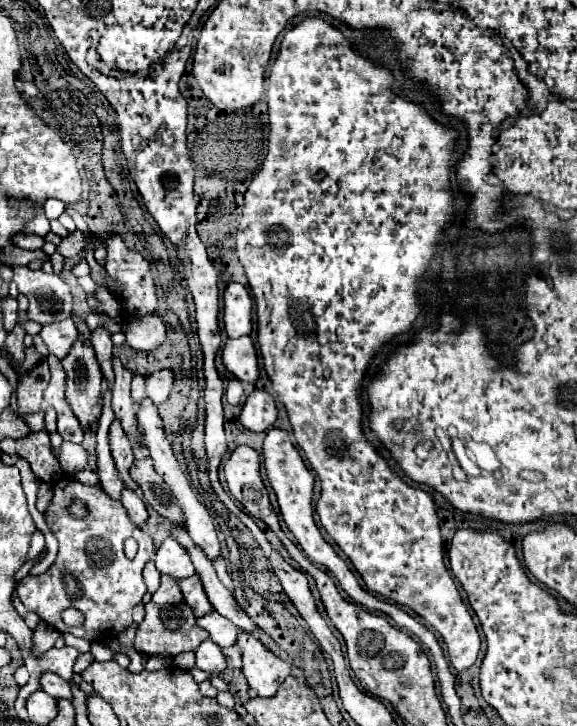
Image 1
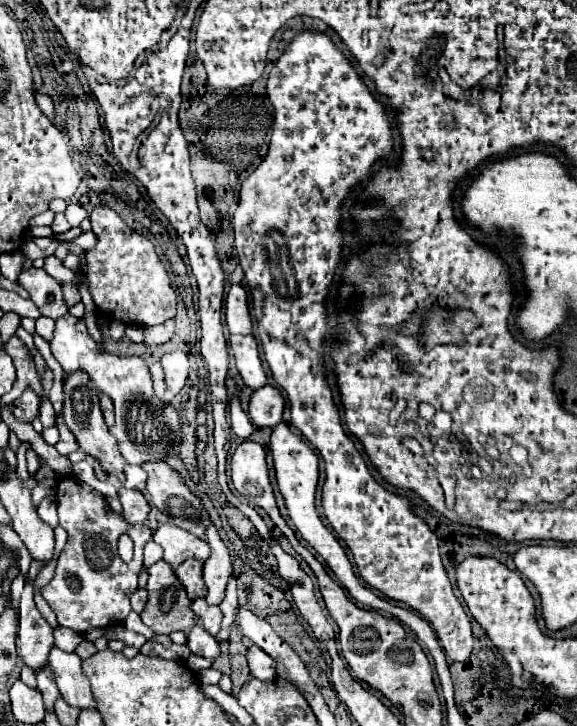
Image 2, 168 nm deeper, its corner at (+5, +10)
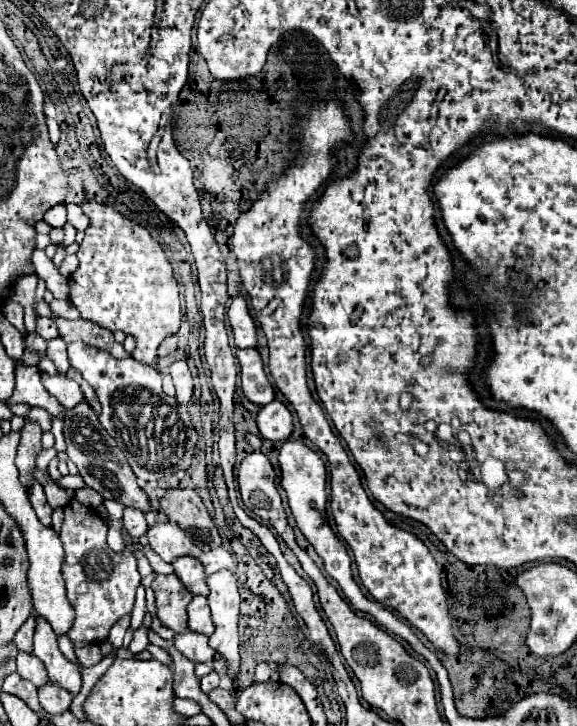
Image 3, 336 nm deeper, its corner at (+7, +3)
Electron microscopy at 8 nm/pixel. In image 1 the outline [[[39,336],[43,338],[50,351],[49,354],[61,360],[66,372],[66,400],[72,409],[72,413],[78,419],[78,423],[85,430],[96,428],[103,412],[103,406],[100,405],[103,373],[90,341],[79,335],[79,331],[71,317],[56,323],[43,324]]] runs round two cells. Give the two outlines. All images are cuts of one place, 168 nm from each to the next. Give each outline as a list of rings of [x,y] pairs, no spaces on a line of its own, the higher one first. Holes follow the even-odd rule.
[[[67,317],[56,323],[43,324],[39,336],[43,338],[49,354],[62,361],[79,339],[79,331],[72,318]]]
[[[79,335],[79,339],[71,348],[71,352],[61,361],[61,364],[66,372],[65,395],[72,413],[78,419],[78,423],[82,425],[82,429],[92,430],[96,428],[103,412],[103,406],[100,405],[103,373],[90,341]]]

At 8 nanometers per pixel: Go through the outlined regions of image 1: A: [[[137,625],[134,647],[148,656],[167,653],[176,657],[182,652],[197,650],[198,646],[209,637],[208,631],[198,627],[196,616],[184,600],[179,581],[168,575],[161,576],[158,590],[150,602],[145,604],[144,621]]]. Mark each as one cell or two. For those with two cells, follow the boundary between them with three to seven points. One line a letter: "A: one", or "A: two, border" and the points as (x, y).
A: one

